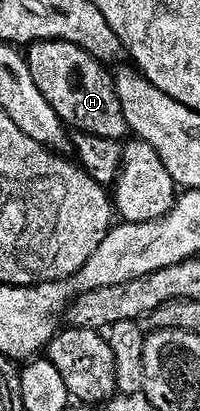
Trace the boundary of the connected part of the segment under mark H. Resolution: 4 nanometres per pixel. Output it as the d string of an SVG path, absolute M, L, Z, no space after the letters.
M41 40L28 45L27 59L35 86L39 86L43 98L51 102L51 110L55 110L70 129L118 142L130 135L110 69L87 54L87 50L63 40Z

